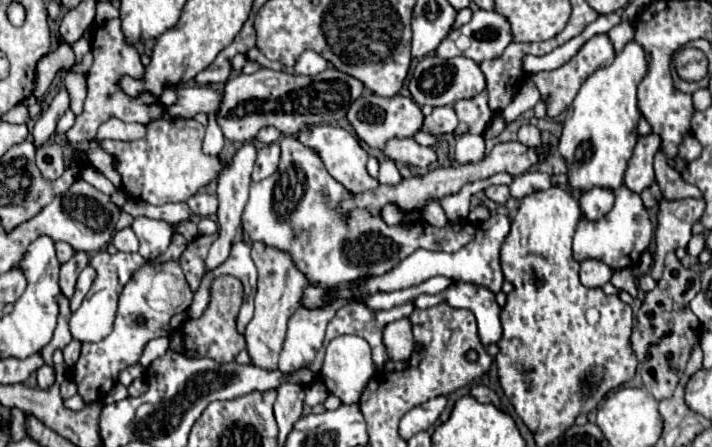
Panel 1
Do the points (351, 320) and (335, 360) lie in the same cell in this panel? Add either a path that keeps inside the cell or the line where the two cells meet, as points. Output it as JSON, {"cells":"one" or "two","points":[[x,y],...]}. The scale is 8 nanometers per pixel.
{"cells":"two","points":[[324,346],[338,336],[361,336],[371,346],[372,360],[376,364],[377,372]]}

